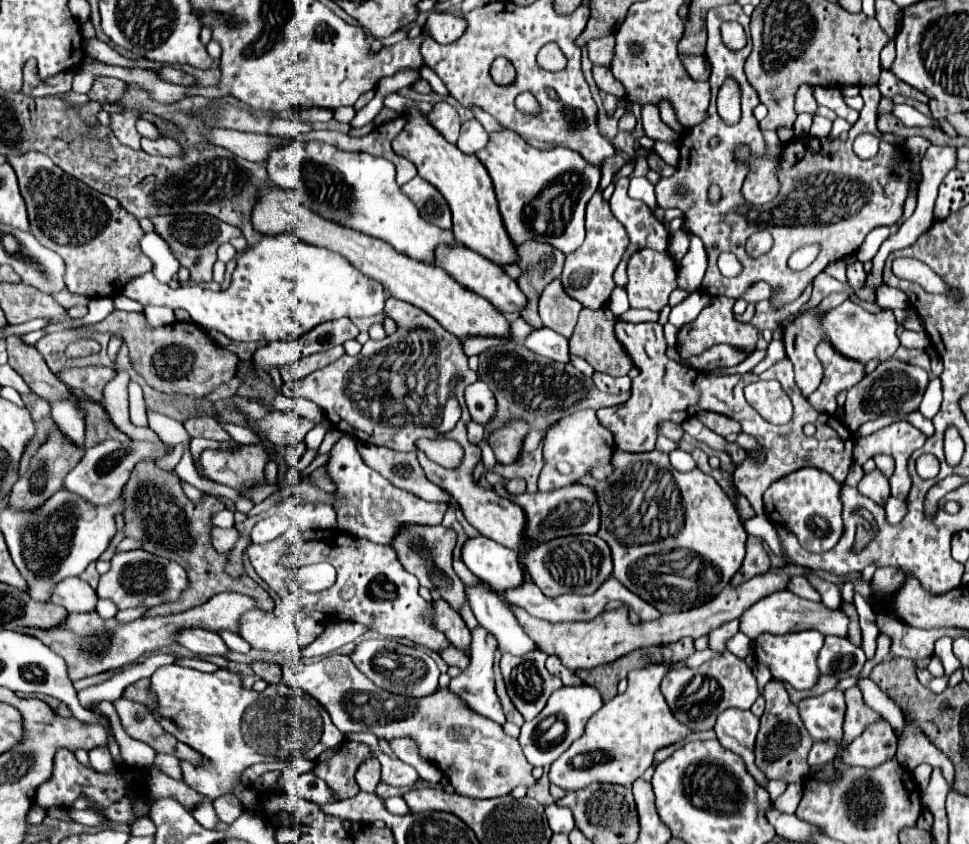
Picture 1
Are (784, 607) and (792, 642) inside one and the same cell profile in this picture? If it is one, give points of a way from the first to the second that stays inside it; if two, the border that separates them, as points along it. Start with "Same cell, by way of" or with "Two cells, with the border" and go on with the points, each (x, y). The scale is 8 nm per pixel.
Two cells, with the border (754, 641), (763, 633), (772, 633), (773, 635), (786, 635), (787, 633), (794, 633), (799, 631), (817, 630), (824, 636)

